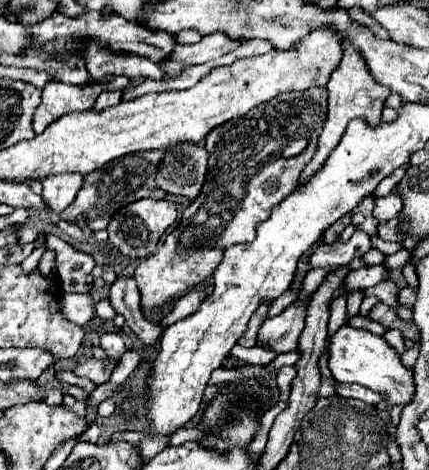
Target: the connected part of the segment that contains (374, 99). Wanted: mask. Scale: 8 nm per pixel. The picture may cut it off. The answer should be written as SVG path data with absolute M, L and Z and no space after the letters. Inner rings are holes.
M349 45L345 49L339 67L331 73L329 83L327 83L327 91L329 91L329 115L327 115L325 127L323 127L323 131L319 135L319 141L317 141L317 153L313 155L309 165L305 167L305 173L301 175L301 181L305 181L305 177L311 177L313 173L317 173L317 169L325 163L325 157L329 157L329 153L337 147L337 141L341 139L341 133L345 133L347 123L351 119L365 117L365 121L369 121L371 125L379 125L383 103L391 93L389 87L379 85L377 81L373 81L363 55L353 45Z

